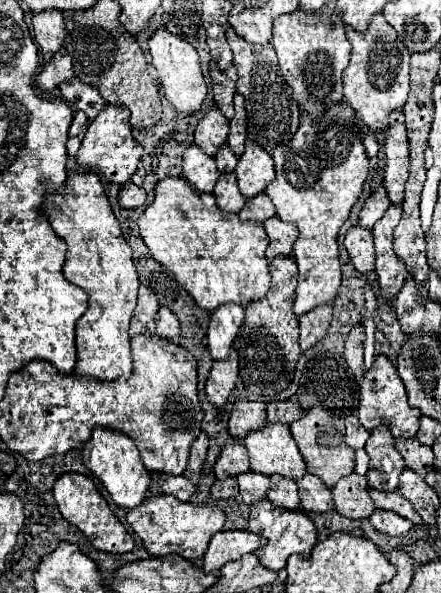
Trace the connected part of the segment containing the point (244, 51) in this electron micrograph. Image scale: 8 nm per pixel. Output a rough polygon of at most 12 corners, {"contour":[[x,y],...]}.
{"contour":[[227,30],[247,136],[273,154],[299,108],[271,44]]}

